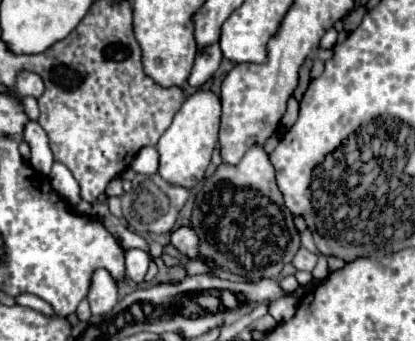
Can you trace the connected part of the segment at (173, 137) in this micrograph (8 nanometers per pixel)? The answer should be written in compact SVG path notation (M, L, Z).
M196 90L186 98L182 108L176 112L170 128L160 136L156 148L160 154L158 174L170 184L182 188L194 188L210 164L210 156L218 142L218 124L220 124L220 98L212 90Z

